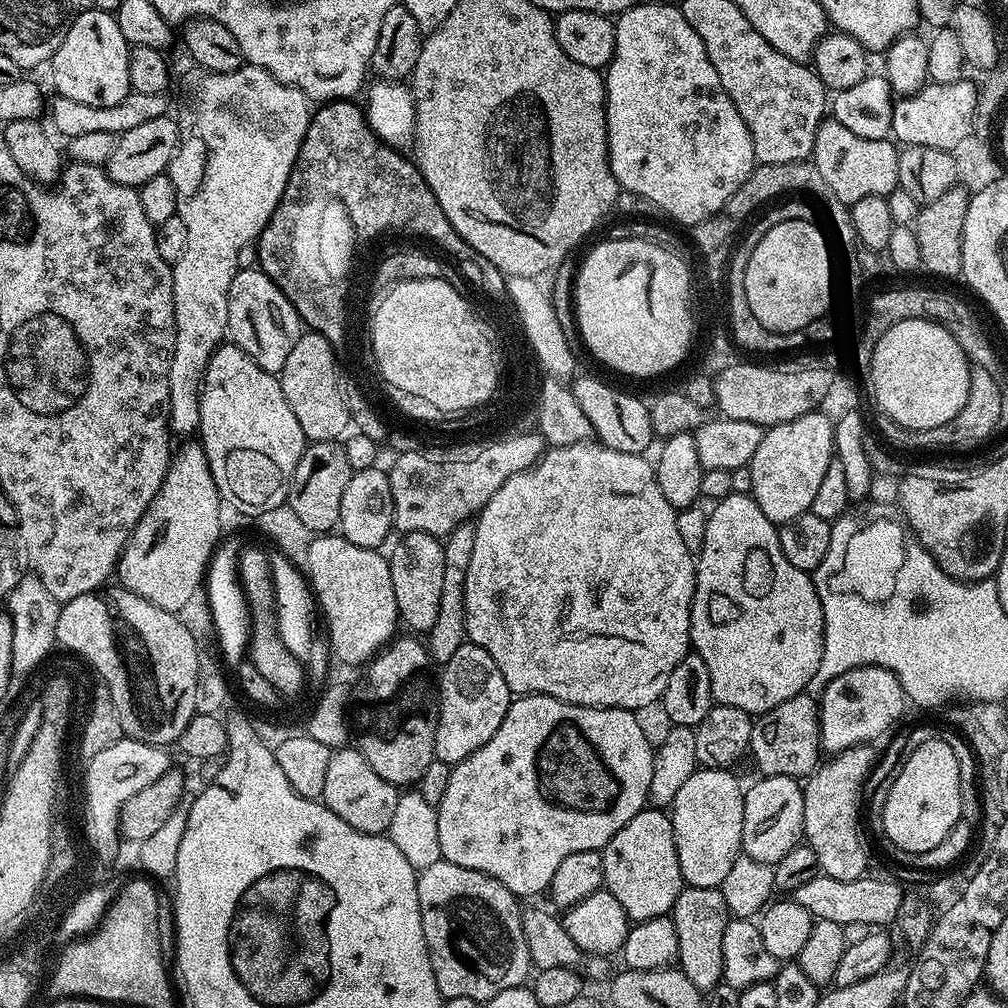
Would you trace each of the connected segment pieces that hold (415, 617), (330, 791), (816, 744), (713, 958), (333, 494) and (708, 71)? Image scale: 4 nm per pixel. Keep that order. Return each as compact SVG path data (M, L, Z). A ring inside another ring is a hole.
M405 532L399 539L388 556L390 582L394 585L394 602L400 611L403 627L404 624L408 627L405 629L416 634L427 634L437 621L442 574L445 573L444 545L441 537L421 532Z
M348 747L335 749L330 758L330 766L326 766L326 786L322 803L334 810L334 814L338 814L342 822L354 826L354 830L375 836L387 833L401 793L396 785L386 782L386 778L378 778L378 774L370 770L370 762L362 758L359 747Z
M801 694L774 706L774 710L761 712L755 717L749 740L750 758L756 763L761 777L790 776L807 778L816 771L822 760L820 743L820 709L817 701L811 695Z
M685 886L678 894L670 915L674 922L674 930L678 934L678 967L686 974L686 978L690 978L690 982L694 982L699 992L707 994L724 979L722 934L726 934L726 926L730 919L726 898L722 898L719 888Z
M314 440L305 447L302 458L298 458L298 466L294 466L286 502L312 534L328 534L339 525L342 494L346 494L346 486L352 473L343 443L335 440Z
M642 2L630 10L619 13L614 20L616 26L616 41L614 42L614 54L608 63L604 78L604 109L606 110L606 126L608 127L608 161L610 170L614 174L616 183L621 189L633 191L634 194L642 194L658 206L661 213L680 224L691 226L701 224L709 220L716 212L721 211L724 203L746 182L746 178L756 167L756 155L754 154L754 142L750 142L750 130L746 130L746 122L742 122L742 114L734 110L734 102L722 90L722 78L718 78L718 70L714 70L714 62L706 54L706 46L702 46L702 38L694 34L694 26L682 18L679 7L673 4L648 4Z

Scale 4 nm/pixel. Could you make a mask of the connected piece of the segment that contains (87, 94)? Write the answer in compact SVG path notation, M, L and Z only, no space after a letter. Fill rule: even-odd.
M94 7L81 11L68 28L62 46L52 55L52 80L56 83L55 91L66 98L74 98L74 102L86 102L86 106L115 106L132 91L130 86L130 62L128 50L130 45L122 38L122 30L118 30L118 22L111 12L99 12Z

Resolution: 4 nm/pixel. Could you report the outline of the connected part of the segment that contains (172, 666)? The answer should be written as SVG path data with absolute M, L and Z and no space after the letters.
M123 586L87 592L73 600L63 601L58 614L56 644L77 652L88 664L100 671L99 679L109 688L118 715L122 717L124 736L147 744L175 745L182 730L197 715L195 695L200 682L200 651L177 613L162 610L146 598Z

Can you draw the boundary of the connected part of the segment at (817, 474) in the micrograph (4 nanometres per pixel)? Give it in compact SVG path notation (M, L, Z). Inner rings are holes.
M822 411L807 412L790 422L773 424L763 433L758 450L750 463L752 469L752 491L753 500L758 502L762 514L770 518L772 523L779 526L798 518L803 512L809 511L814 502L814 493L818 491L818 485L834 458L833 449L833 421Z

